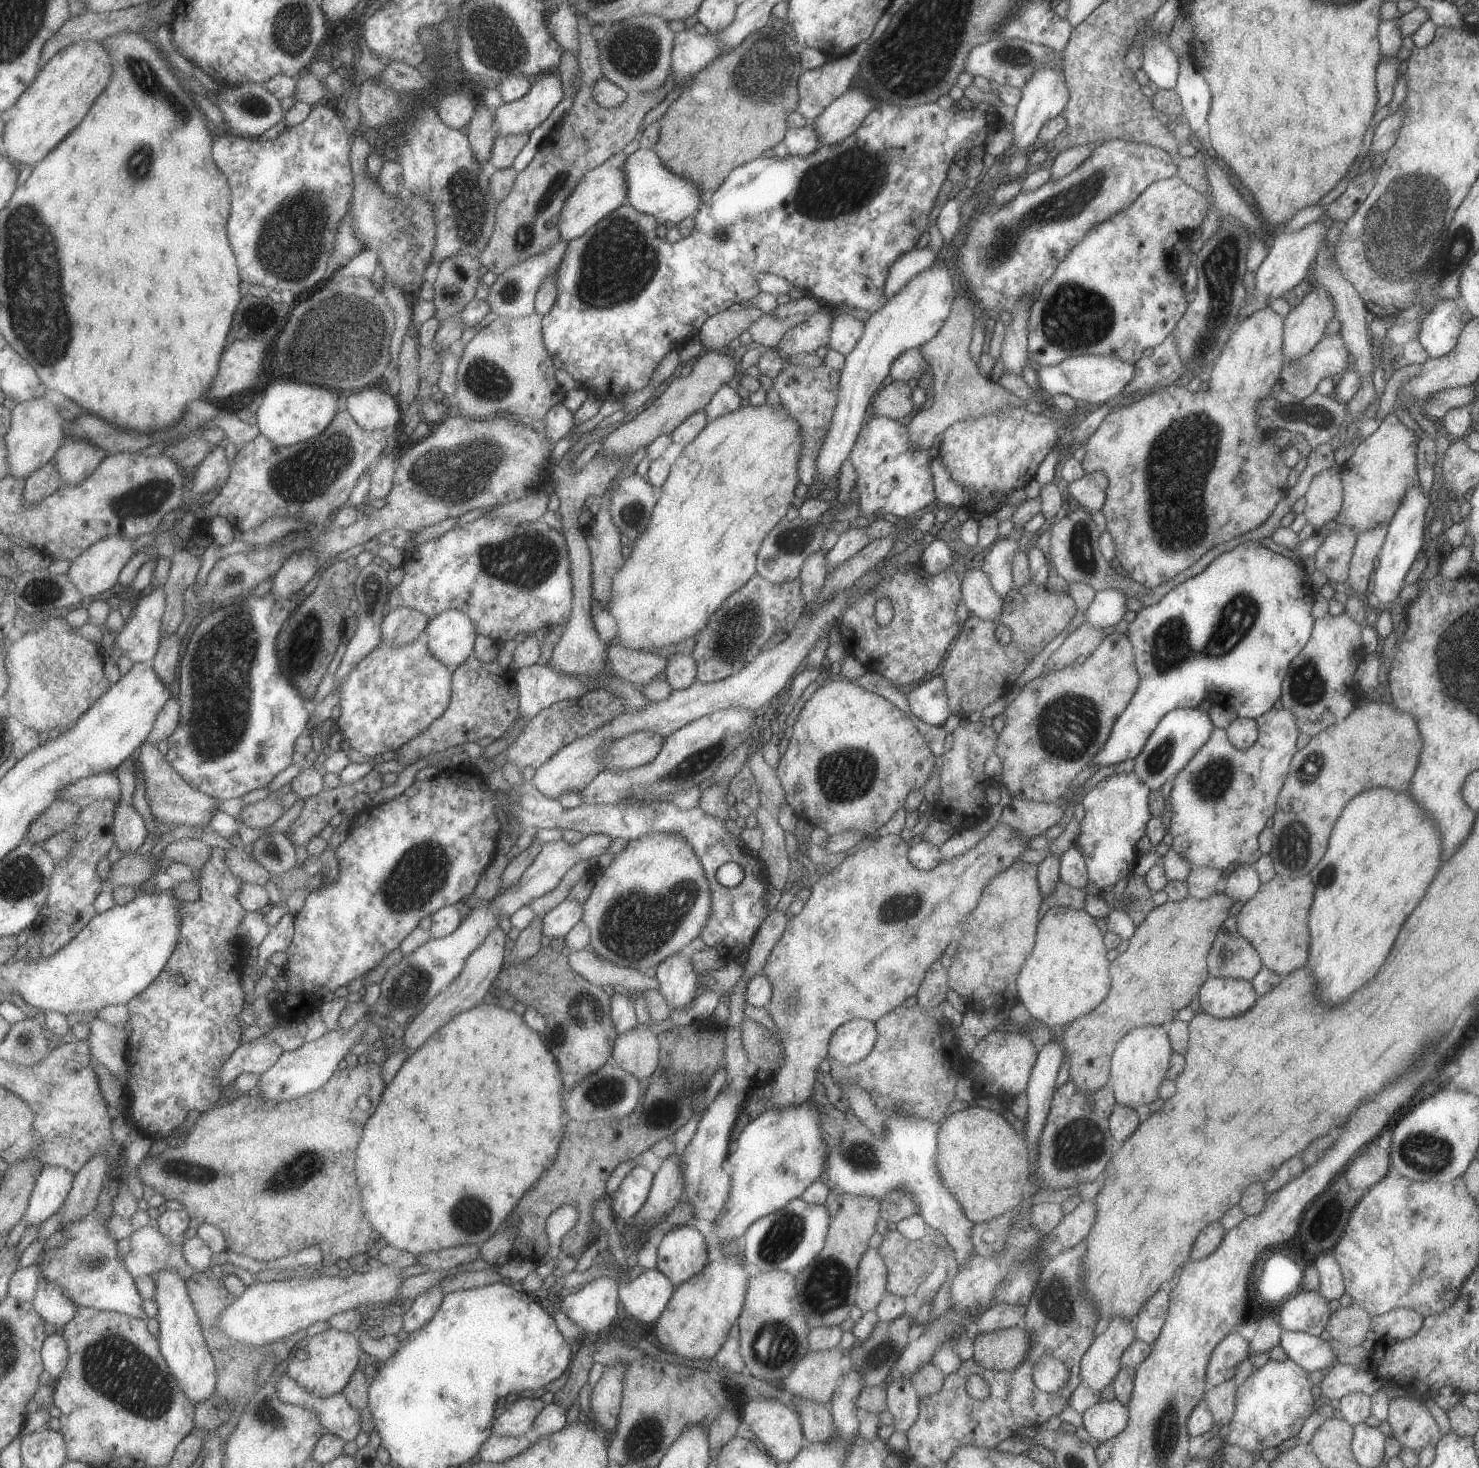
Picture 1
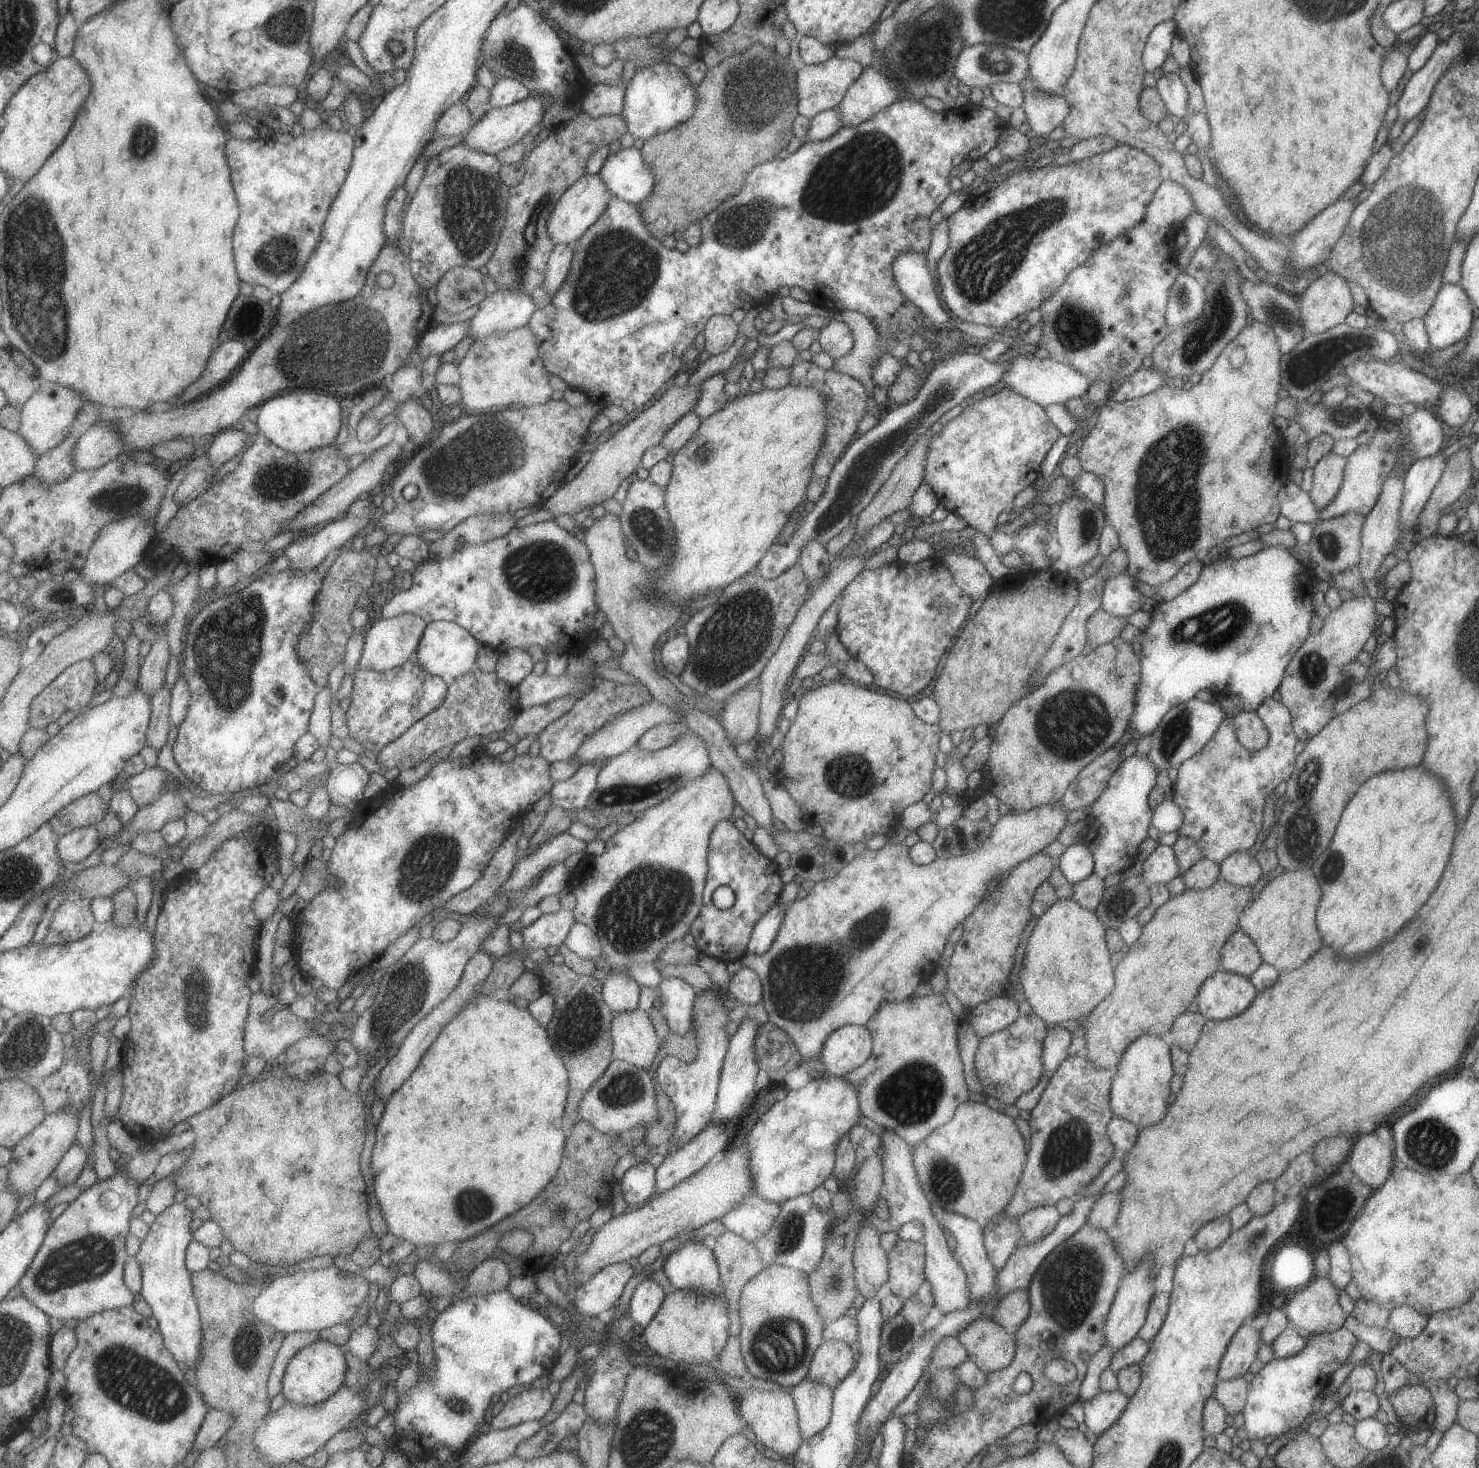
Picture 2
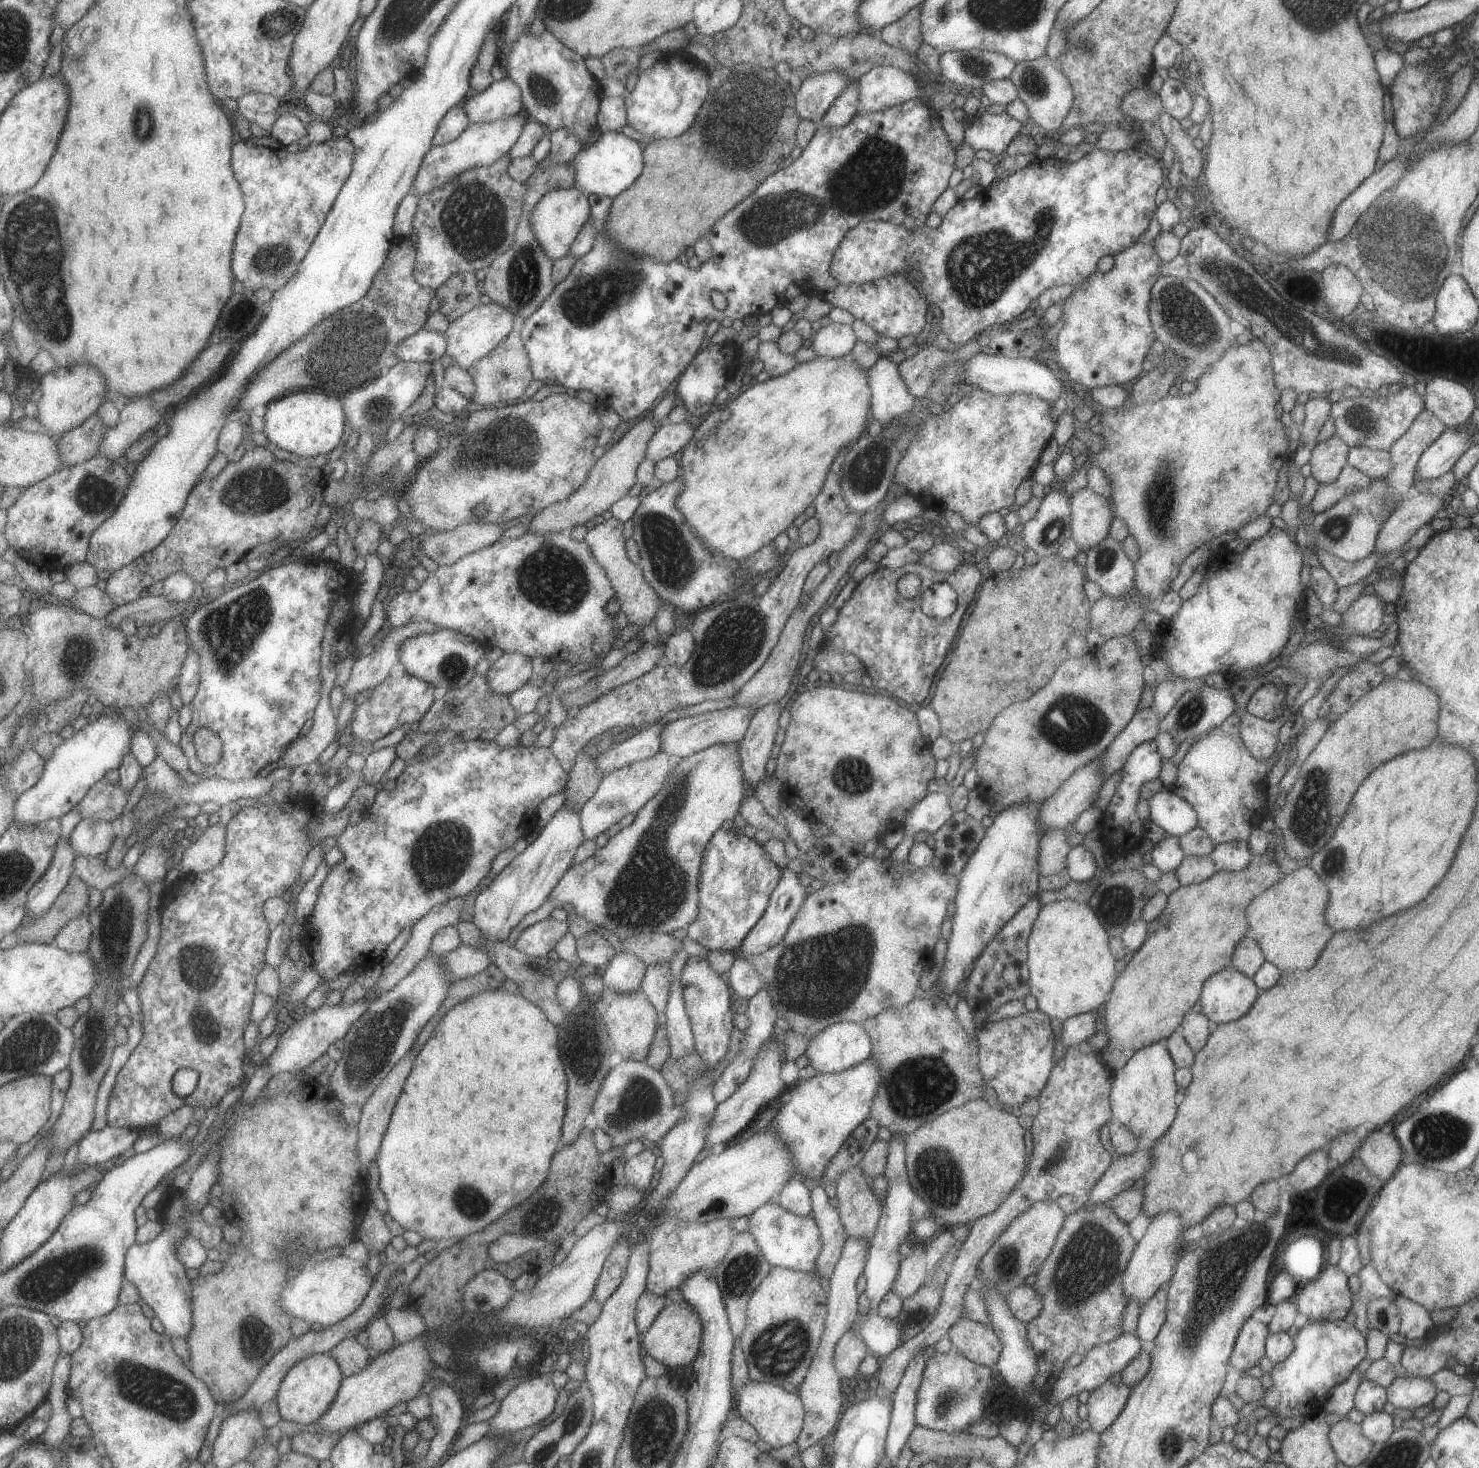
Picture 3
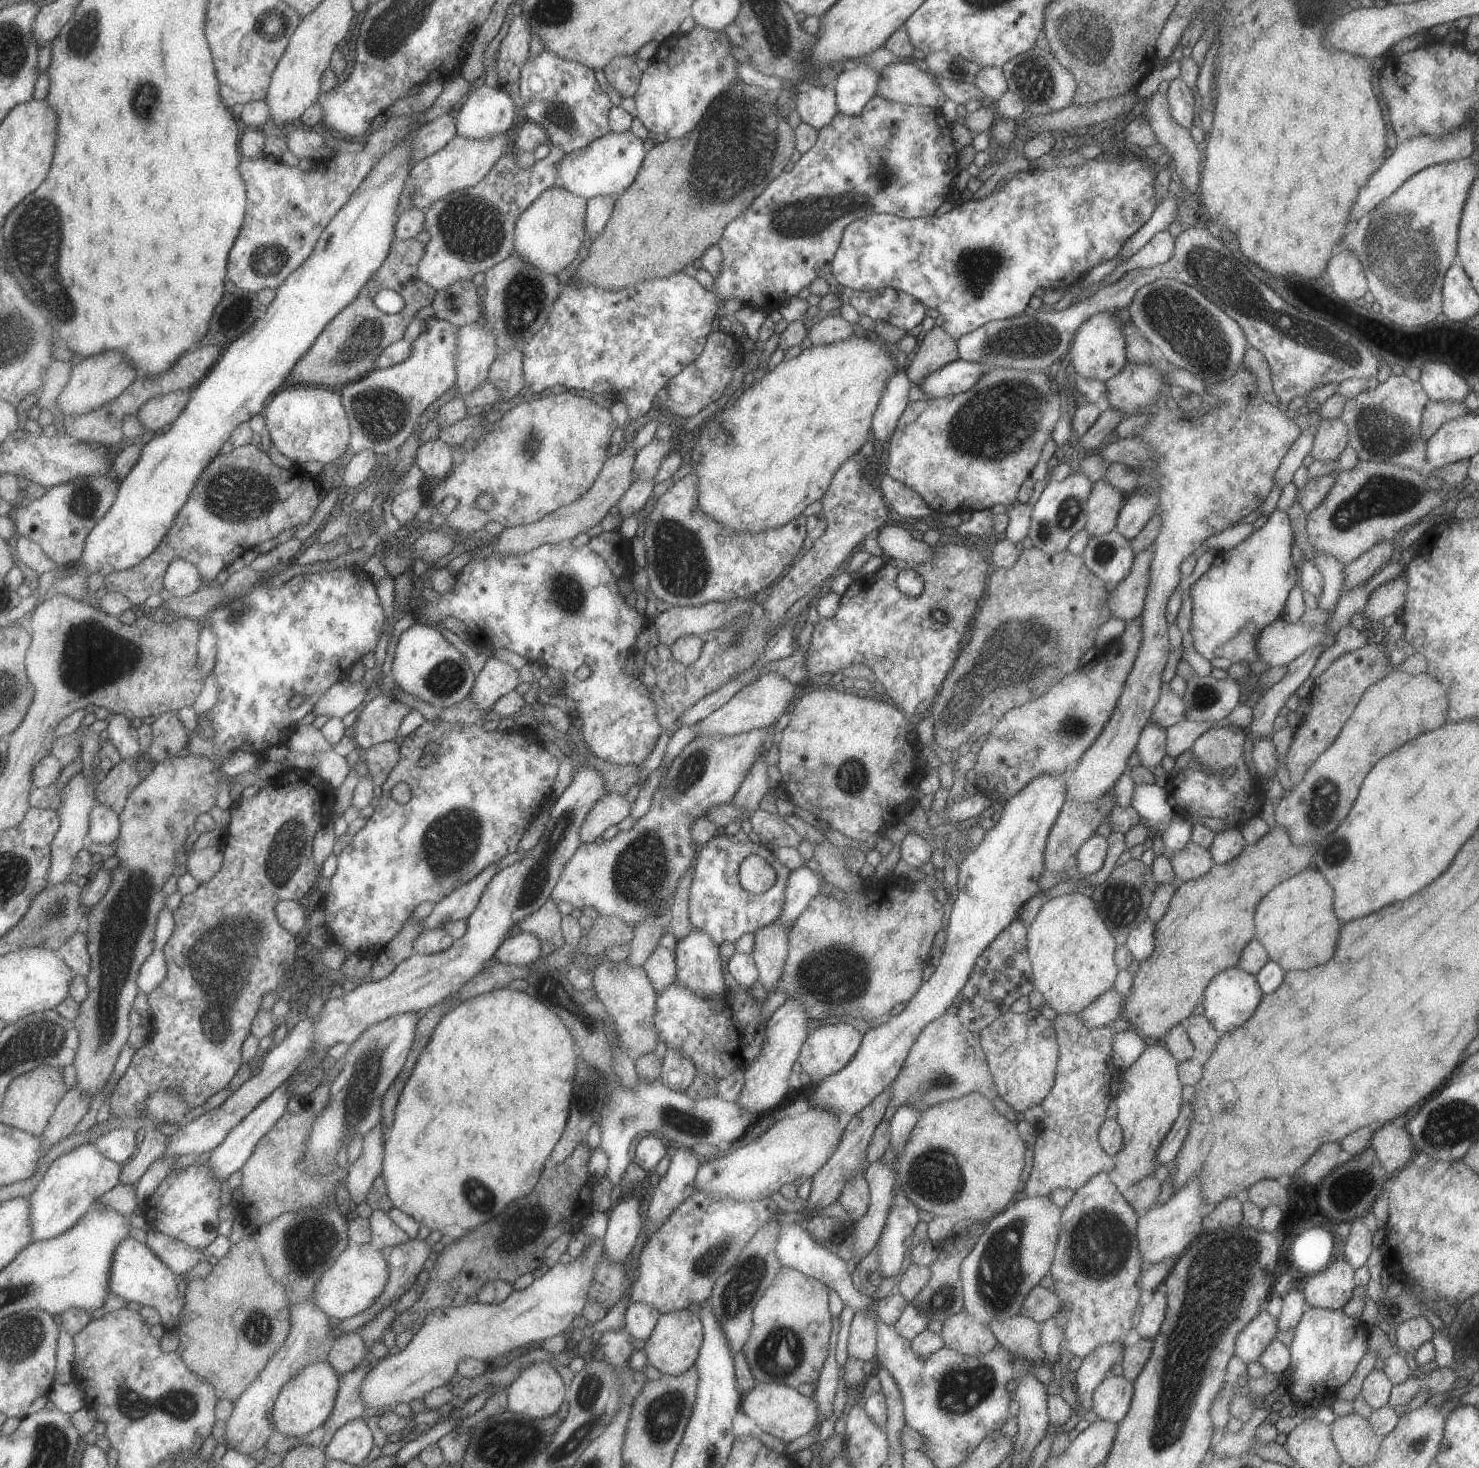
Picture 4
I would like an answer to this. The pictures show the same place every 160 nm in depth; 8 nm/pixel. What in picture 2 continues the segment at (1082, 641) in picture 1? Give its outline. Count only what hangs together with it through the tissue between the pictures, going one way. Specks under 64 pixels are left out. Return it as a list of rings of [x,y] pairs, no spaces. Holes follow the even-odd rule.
[[[1100,608],[1090,616],[1086,624],[1086,640],[1095,649],[1121,637],[1127,623],[1127,618],[1112,616]]]

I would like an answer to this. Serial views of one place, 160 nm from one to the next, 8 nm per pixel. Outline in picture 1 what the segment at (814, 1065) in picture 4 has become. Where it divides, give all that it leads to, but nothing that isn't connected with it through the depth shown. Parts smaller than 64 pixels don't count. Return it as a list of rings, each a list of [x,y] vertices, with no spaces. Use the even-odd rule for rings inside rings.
[[[856,1018],[842,1024],[832,1034],[829,1041],[829,1057],[838,1061],[842,1066],[863,1060],[872,1052],[878,1030],[870,1020]]]

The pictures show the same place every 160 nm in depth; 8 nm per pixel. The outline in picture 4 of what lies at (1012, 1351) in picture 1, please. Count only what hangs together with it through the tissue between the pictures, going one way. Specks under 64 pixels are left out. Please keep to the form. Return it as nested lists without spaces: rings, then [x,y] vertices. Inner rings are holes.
[[[961,1311],[943,1322],[941,1335],[946,1346],[971,1357],[982,1356],[999,1345],[994,1331],[988,1325]]]

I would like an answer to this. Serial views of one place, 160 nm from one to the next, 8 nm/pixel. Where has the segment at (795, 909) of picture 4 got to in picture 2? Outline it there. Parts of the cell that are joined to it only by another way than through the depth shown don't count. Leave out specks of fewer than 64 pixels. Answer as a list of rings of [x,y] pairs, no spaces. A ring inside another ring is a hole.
[[[780,901],[776,902],[774,906],[770,906],[770,910],[758,920],[758,924],[754,926],[754,932],[747,945],[748,954],[756,954],[762,956],[767,952],[772,944],[776,941],[780,924],[784,920],[784,914],[787,908]]]

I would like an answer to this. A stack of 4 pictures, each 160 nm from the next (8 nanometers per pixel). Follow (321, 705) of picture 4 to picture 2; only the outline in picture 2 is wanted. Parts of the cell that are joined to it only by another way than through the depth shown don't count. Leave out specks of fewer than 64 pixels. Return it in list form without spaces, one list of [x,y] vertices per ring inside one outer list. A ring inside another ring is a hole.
[[[411,613],[393,618],[383,617],[379,621],[373,621],[366,636],[367,643],[360,661],[360,668],[374,668],[374,670],[384,672],[384,670],[393,670],[398,666],[404,666],[406,662],[417,657],[428,626],[429,623],[422,616]]]

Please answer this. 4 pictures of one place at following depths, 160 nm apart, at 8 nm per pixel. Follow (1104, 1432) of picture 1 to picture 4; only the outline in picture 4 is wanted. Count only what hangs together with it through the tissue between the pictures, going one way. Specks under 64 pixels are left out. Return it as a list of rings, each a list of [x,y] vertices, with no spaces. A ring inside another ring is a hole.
[[[1110,1375],[1093,1394],[1092,1418],[1121,1423],[1129,1411],[1133,1399],[1133,1382],[1124,1376]]]

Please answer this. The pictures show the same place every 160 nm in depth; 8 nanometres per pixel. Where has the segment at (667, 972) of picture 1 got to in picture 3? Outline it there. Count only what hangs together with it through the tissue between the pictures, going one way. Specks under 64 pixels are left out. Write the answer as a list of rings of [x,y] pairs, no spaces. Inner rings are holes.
[[[684,949],[680,950],[674,960],[670,962],[673,979],[671,982],[670,996],[665,1006],[667,1020],[667,1037],[670,1045],[670,1056],[672,1059],[685,1059],[695,1050],[695,1038],[691,1025],[691,1018],[688,1016],[683,986],[681,985],[681,972],[686,961],[687,954]]]

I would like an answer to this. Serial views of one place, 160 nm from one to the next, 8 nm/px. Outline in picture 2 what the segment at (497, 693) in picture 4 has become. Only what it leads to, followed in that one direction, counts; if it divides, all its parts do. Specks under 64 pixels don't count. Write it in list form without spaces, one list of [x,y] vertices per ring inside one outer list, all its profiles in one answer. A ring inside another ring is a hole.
[[[512,648],[502,653],[496,672],[503,680],[519,688],[534,672],[534,666],[534,656],[527,649]]]

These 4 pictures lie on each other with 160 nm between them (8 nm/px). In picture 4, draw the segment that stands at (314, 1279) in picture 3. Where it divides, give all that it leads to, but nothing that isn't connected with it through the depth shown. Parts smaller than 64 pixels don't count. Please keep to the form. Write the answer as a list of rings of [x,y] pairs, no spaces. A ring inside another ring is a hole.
[[[352,1243],[340,1260],[323,1276],[316,1300],[332,1318],[351,1319],[373,1307],[387,1289],[391,1268],[385,1252],[370,1244]]]

